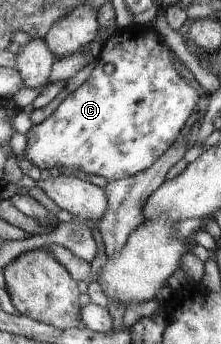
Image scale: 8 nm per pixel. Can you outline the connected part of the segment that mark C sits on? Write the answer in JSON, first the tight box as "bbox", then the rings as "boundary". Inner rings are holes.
{"bbox":[26,23,201,181],"boundary":[[[134,23],[125,28],[117,28],[113,34],[109,35],[108,39],[103,43],[102,50],[98,57],[98,65],[94,67],[93,71],[90,71],[88,79],[85,80],[80,87],[73,91],[56,109],[50,117],[45,119],[40,124],[33,124],[30,130],[27,132],[27,150],[26,158],[30,159],[34,165],[39,167],[45,173],[56,172],[56,165],[60,166],[60,172],[65,168],[75,169],[76,171],[82,171],[88,175],[100,175],[100,177],[106,177],[108,181],[122,180],[126,177],[136,175],[140,171],[148,169],[172,143],[174,139],[178,137],[180,131],[183,129],[188,117],[192,115],[192,111],[196,109],[198,105],[198,99],[200,99],[201,91],[196,89],[196,86],[192,83],[188,83],[180,73],[178,73],[178,67],[176,67],[176,58],[174,52],[168,47],[164,36],[159,34],[158,31],[150,27],[148,24]]]}

